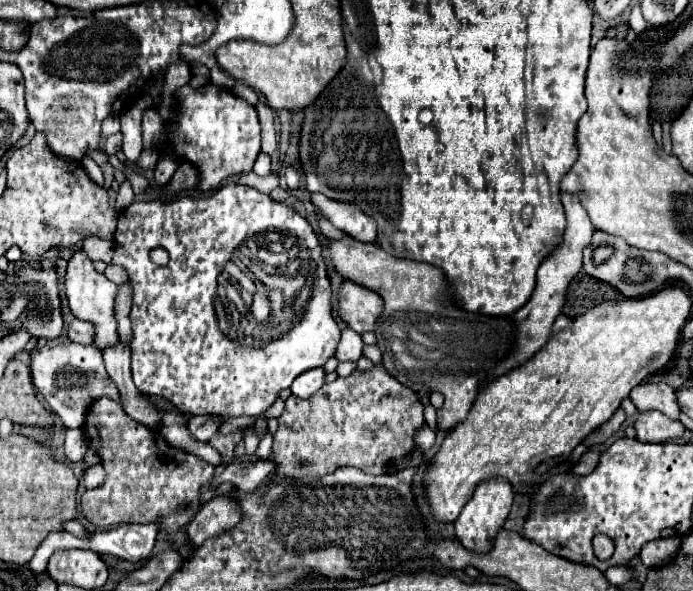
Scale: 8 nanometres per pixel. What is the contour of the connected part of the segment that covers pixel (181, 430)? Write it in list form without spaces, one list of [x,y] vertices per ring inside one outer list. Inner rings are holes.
[[[163,410],[163,430],[161,436],[175,448],[181,448],[193,456],[199,456],[207,460],[213,466],[221,464],[221,456],[215,448],[208,443],[195,440],[187,427],[185,416],[181,416],[177,410]]]

